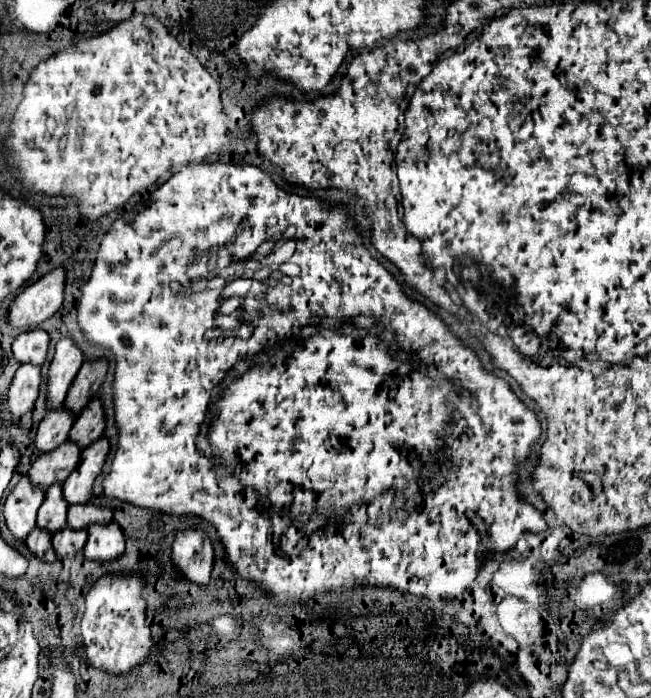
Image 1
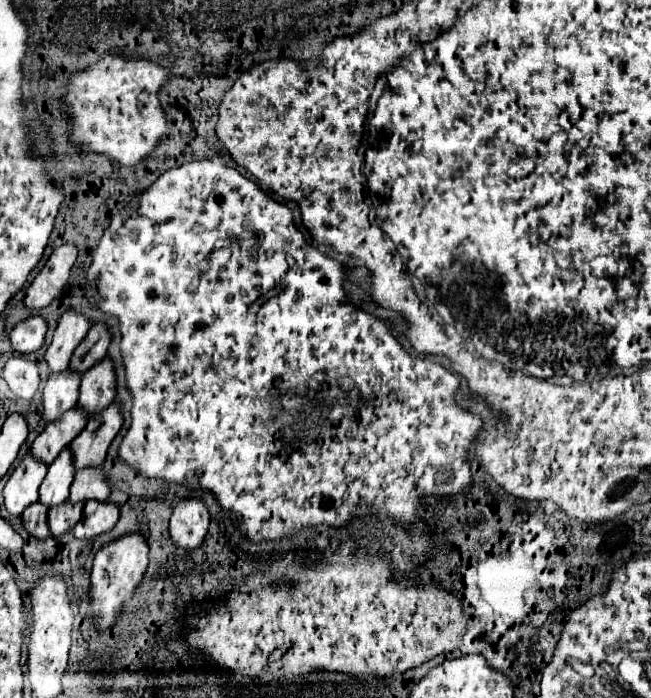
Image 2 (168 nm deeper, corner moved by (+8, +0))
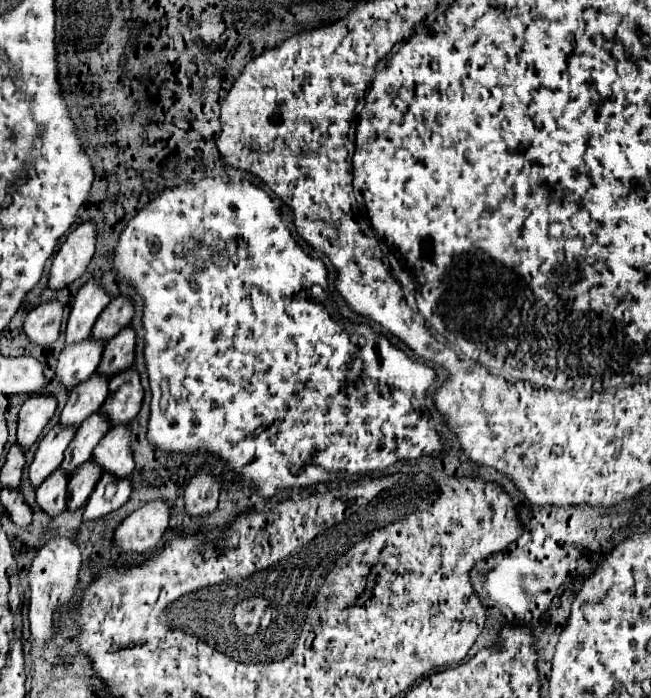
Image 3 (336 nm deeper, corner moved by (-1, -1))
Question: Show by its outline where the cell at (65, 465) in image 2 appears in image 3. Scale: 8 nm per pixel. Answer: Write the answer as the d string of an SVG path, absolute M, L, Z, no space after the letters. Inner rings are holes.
M100 411L92 413L92 417L88 417L88 421L84 421L84 425L80 425L80 429L76 431L74 439L70 441L66 453L64 453L64 461L62 467L68 471L68 475L84 461L88 461L92 457L92 449L100 443L100 439L108 433L110 425L108 421L104 421L104 417L100 417Z

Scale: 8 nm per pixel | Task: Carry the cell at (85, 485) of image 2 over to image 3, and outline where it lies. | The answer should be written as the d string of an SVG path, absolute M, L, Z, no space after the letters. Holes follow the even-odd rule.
M116 425L112 427L96 445L94 461L118 477L128 477L134 469L134 457L130 449L130 427Z

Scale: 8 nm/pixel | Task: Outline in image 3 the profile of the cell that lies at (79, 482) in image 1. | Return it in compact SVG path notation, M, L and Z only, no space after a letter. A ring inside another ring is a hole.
M132 367L128 373L120 373L120 377L112 377L108 399L102 405L102 413L108 415L112 425L130 423L142 405L144 389L140 383L138 371Z

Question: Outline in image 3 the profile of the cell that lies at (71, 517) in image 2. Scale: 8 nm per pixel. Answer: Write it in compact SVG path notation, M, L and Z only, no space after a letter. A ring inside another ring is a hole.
M88 459L84 465L80 465L80 469L76 469L76 473L72 473L68 481L68 509L76 509L86 503L100 475L102 469L96 469L96 465L92 465L92 459Z

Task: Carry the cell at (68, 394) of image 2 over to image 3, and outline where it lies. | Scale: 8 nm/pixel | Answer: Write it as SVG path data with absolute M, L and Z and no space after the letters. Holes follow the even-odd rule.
M92 337L76 345L64 345L58 357L58 369L56 369L60 383L72 389L80 381L88 379L96 371L102 351L104 351L104 345L100 345L100 341L92 341Z

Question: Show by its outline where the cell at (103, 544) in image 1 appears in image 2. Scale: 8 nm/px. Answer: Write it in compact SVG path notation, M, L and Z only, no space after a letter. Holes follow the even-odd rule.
M87 502L79 524L73 528L75 538L95 538L117 524L119 508L111 502Z

